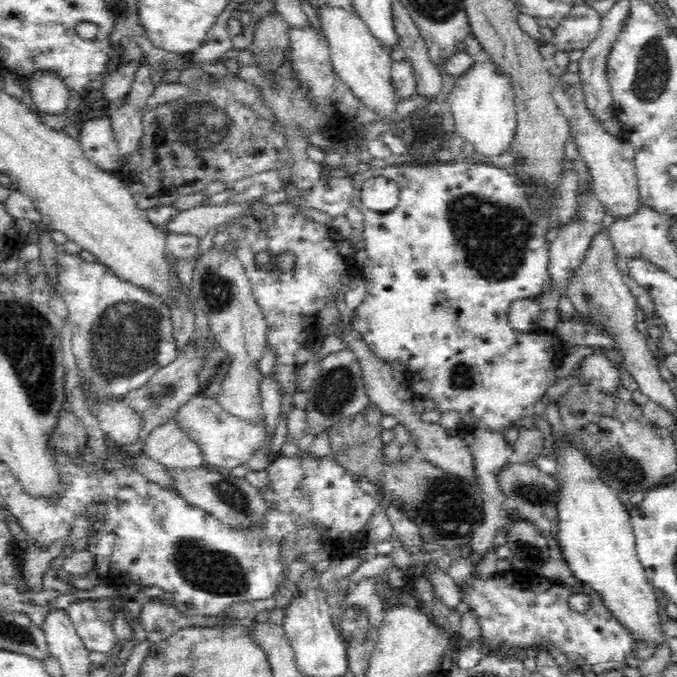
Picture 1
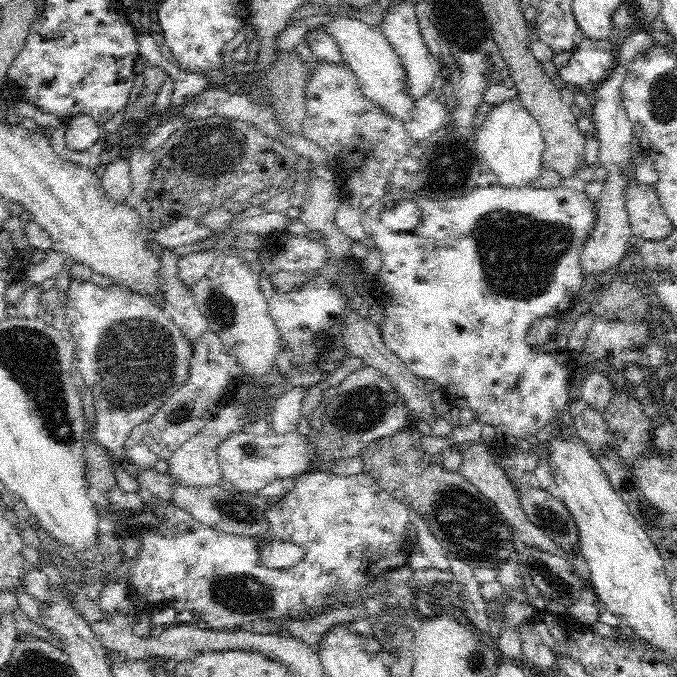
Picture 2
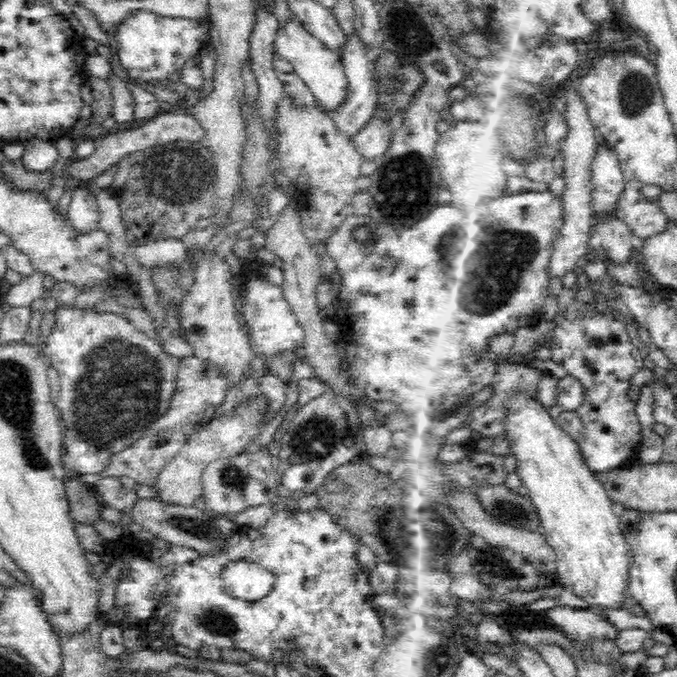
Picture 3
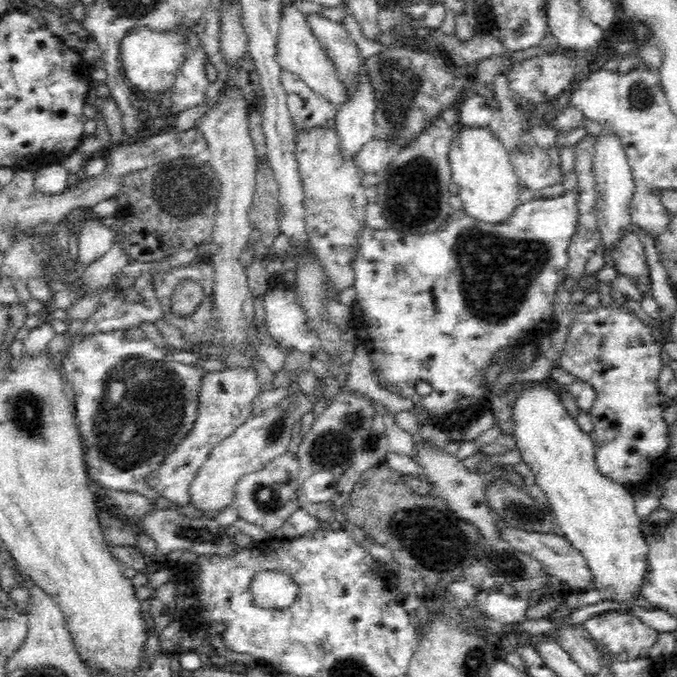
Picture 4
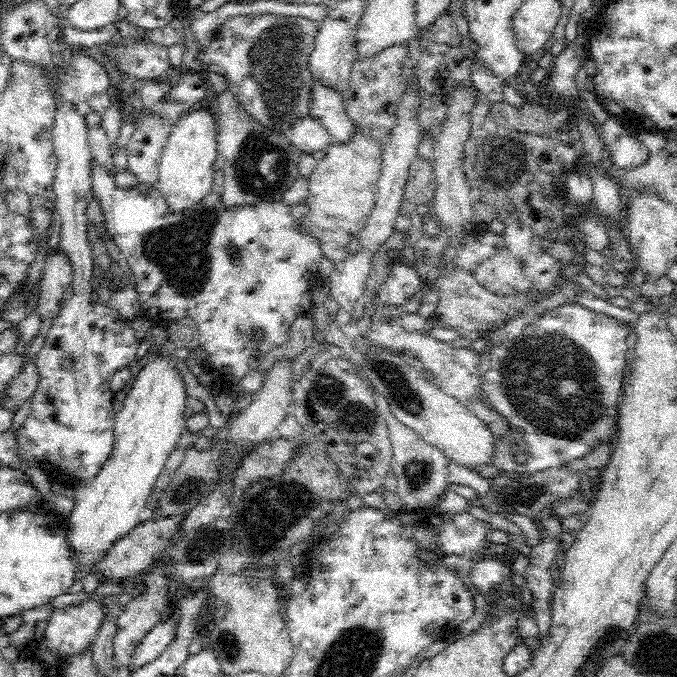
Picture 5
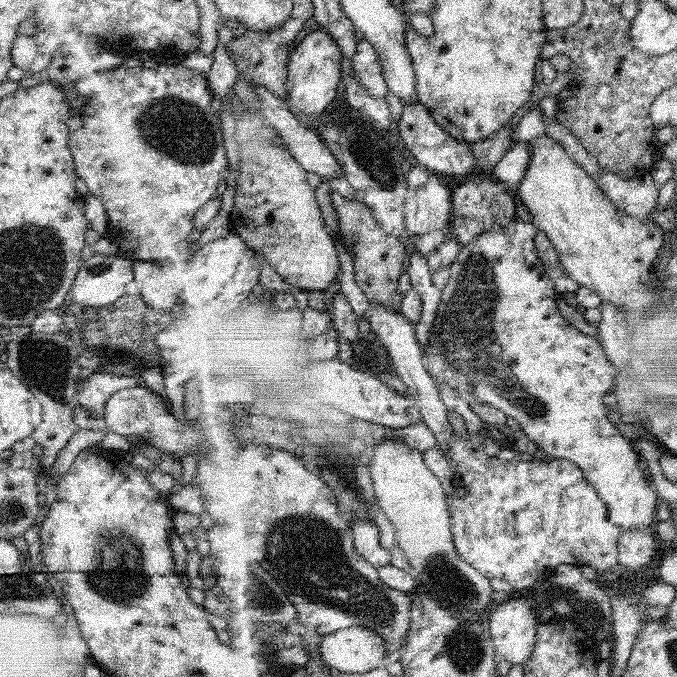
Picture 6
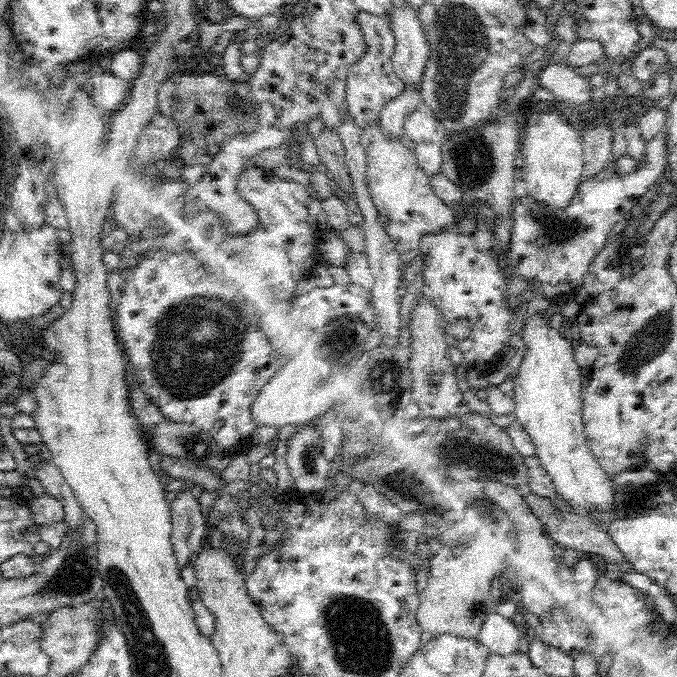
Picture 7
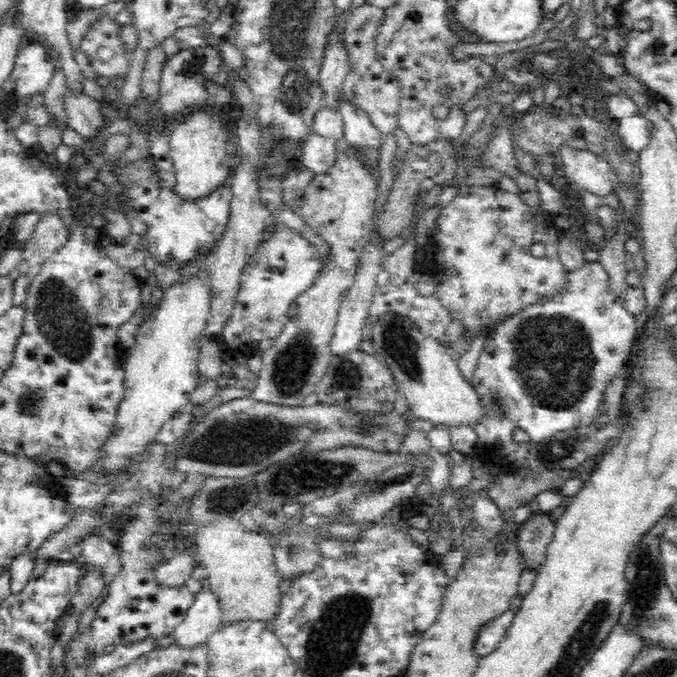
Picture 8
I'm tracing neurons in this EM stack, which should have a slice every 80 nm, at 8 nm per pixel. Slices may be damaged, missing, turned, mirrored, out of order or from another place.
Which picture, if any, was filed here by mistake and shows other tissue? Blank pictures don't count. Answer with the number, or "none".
6

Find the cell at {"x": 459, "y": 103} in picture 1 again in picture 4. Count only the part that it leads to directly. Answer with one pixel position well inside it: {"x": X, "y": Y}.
{"x": 489, "y": 189}

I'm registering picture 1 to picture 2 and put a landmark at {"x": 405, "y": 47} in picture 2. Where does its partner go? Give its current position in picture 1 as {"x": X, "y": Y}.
{"x": 374, "y": 20}

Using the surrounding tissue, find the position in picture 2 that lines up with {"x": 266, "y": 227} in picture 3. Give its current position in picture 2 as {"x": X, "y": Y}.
{"x": 295, "y": 203}

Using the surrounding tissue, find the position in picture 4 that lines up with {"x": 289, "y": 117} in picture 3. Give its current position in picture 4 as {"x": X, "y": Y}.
{"x": 295, "y": 126}

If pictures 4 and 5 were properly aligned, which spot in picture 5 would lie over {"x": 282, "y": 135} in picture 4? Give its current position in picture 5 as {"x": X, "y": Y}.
{"x": 407, "y": 108}

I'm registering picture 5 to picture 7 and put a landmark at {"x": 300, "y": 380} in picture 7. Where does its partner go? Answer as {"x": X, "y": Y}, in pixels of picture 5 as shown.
{"x": 437, "y": 409}

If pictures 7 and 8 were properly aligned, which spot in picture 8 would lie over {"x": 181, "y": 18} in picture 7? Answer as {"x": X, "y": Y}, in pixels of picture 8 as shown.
{"x": 576, "y": 53}

